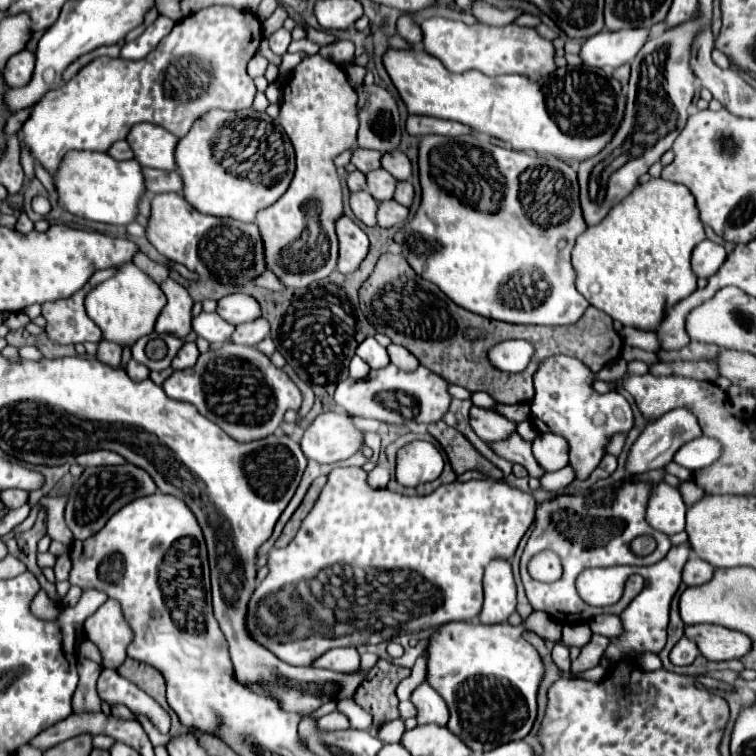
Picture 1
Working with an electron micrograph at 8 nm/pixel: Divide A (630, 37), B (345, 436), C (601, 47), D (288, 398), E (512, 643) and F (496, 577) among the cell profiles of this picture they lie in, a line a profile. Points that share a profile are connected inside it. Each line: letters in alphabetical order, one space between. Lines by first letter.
A C
B
D
E
F

